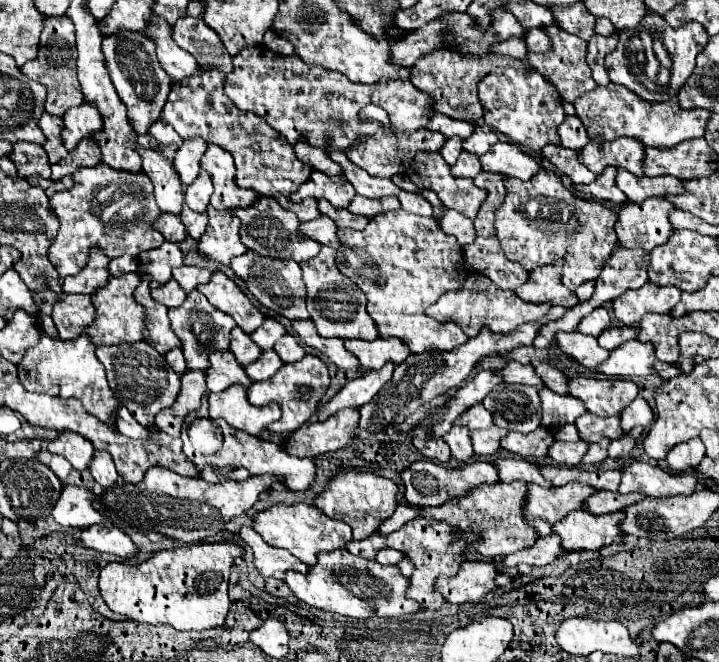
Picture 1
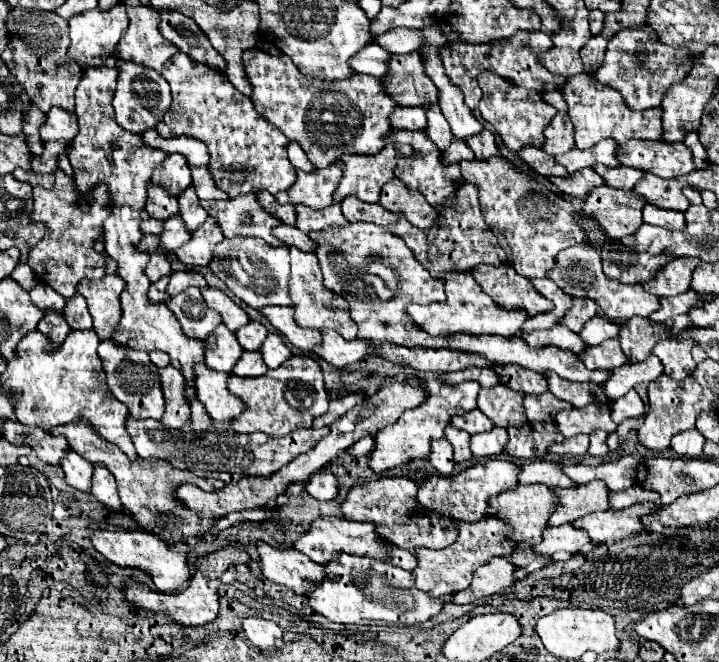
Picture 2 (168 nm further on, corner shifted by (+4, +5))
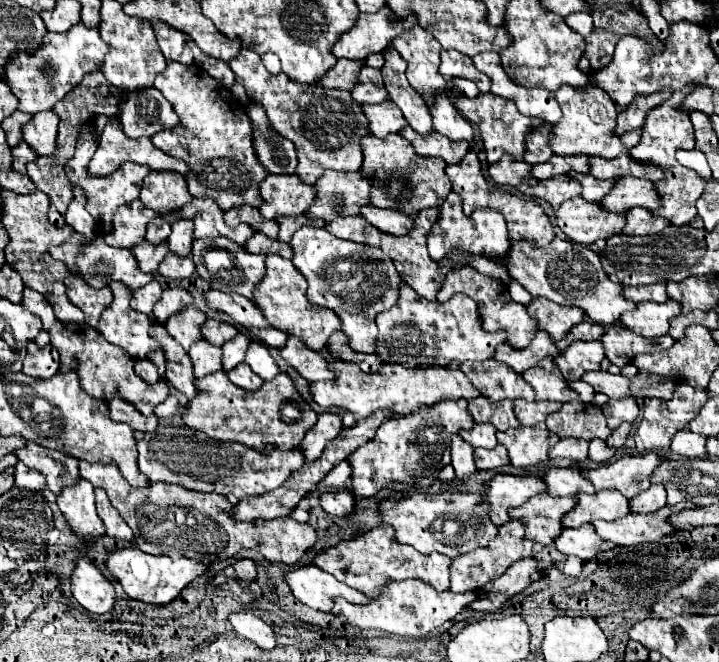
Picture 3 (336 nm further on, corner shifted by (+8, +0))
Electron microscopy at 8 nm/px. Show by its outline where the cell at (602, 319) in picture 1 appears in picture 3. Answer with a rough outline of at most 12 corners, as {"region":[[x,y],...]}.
{"region":[[535,298],[525,308],[539,330],[561,340],[583,322],[579,308]]}

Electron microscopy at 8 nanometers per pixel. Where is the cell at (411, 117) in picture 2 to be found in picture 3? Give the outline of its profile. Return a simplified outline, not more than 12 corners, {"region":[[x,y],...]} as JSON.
{"region":[[389,98],[361,108],[371,134],[385,138],[407,126]]}

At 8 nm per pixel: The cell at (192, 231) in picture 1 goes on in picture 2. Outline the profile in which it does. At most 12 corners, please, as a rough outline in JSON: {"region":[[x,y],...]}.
{"region":[[171,215],[161,233],[163,251],[175,251],[191,239],[181,215]]}

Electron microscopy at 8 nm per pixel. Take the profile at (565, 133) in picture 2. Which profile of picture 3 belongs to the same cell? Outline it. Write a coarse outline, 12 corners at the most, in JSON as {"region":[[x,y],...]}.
{"region":[[543,124],[525,138],[523,160],[539,164],[551,158],[547,136],[551,124]]}

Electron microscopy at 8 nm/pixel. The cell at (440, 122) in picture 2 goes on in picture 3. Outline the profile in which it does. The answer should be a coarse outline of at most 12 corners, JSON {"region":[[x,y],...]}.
{"region":[[393,46],[381,68],[389,98],[417,134],[433,130],[421,94],[405,76],[407,62]]}

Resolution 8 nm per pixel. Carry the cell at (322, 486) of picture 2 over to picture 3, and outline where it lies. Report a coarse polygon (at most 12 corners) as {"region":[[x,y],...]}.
{"region":[[349,490],[321,494],[327,514],[349,516],[355,496]]}

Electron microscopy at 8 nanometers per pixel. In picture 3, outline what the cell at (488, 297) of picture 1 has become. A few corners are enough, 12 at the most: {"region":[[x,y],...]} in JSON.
{"region":[[399,286],[379,314],[383,364],[487,360],[483,332],[469,296],[429,302]]}

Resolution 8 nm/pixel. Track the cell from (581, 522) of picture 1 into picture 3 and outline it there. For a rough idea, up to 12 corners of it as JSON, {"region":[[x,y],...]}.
{"region":[[693,502],[631,514],[615,522],[595,520],[597,534],[615,546],[655,542],[675,532],[671,514]]}

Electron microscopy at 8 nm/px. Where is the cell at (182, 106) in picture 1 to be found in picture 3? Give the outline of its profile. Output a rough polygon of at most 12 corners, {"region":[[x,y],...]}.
{"region":[[197,66],[153,84],[181,126],[151,142],[189,166],[193,198],[259,206],[253,126]]}

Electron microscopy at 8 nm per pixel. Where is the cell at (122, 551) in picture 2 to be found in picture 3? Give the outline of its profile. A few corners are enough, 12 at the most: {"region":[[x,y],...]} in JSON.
{"region":[[137,546],[107,568],[129,598],[173,602],[205,564],[155,558]]}

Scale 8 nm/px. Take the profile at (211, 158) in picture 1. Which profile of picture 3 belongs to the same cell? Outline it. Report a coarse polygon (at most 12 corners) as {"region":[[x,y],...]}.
{"region":[[109,118],[87,164],[109,176],[125,162],[185,174],[185,164],[159,152],[149,138],[129,138]]}

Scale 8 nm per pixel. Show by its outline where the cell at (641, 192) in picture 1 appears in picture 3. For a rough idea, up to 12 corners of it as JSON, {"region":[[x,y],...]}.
{"region":[[567,172],[581,182],[581,196],[599,202],[615,180],[595,180],[591,174]]}

